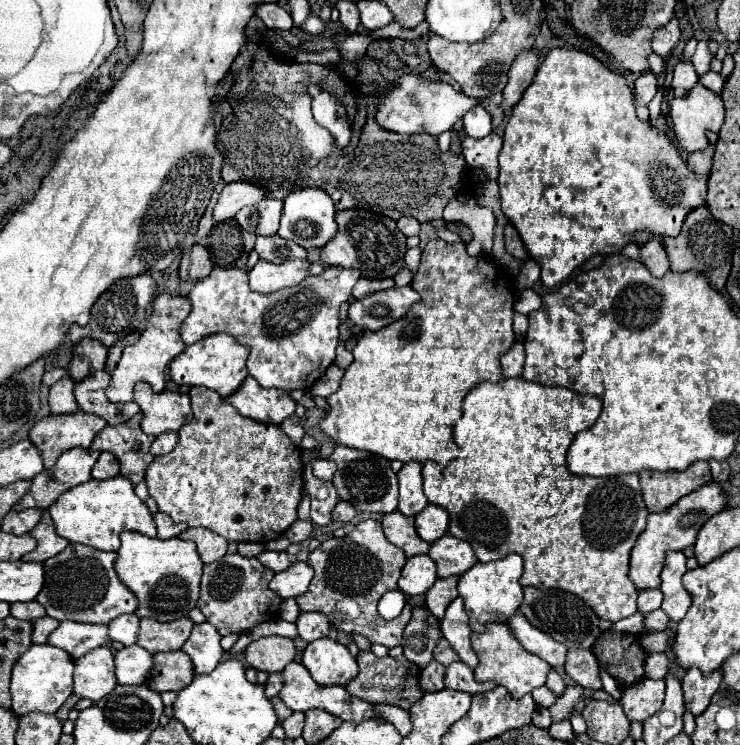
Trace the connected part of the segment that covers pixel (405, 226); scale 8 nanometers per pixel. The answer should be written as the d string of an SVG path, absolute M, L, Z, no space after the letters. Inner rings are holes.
M410 216L400 218L396 224L404 236L418 236L418 232L420 232L420 222L416 218L410 218Z

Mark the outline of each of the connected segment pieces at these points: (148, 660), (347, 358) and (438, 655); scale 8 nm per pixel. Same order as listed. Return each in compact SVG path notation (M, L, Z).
M128 646L116 652L116 680L118 684L134 684L140 686L148 678L148 672L152 668L152 654L144 652L140 646Z
M344 343L338 344L338 348L336 348L336 366L340 366L340 368L346 368L350 362L352 362L352 354L348 352Z
M440 638L438 644L436 644L436 648L434 648L434 660L440 662L442 666L448 666L448 664L456 662L458 656L456 656L456 652L452 652L450 644L444 638Z

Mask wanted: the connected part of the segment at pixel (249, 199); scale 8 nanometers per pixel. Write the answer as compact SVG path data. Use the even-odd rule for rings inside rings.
M244 182L226 184L224 190L220 192L218 204L214 206L214 212L212 212L214 222L226 222L226 220L234 218L238 210L260 202L264 198L264 194L266 192L262 188L256 188L254 184L244 184Z

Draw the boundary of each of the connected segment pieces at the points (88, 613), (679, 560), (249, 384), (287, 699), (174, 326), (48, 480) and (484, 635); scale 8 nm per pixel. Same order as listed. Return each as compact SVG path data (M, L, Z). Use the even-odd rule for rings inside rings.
M68 544L58 556L44 562L44 588L36 600L46 608L48 616L62 622L74 620L84 624L108 624L120 614L134 612L136 598L124 588L114 572L114 552L102 552L84 544Z
M670 552L660 576L662 580L660 592L664 594L664 602L660 608L672 622L680 622L690 608L688 592L682 586L684 572L686 572L686 556L682 552Z
M248 376L242 386L224 400L232 404L242 416L264 424L282 424L294 414L296 408L288 392L260 388L252 376Z
M290 662L284 670L282 670L282 690L278 692L278 698L294 712L308 712L312 708L318 708L318 710L326 710L328 714L334 714L342 720L354 720L354 722L360 722L364 718L380 718L374 710L372 710L372 704L370 702L364 702L364 700L356 700L354 696L348 696L346 688L324 688L320 684L316 684L310 676L310 672L300 664L300 662Z
M160 294L154 300L154 310L152 316L146 324L146 330L142 332L140 340L132 346L126 346L122 352L122 358L112 372L112 380L106 388L106 396L112 402L132 402L132 390L136 382L148 382L152 390L158 394L164 390L166 384L166 366L170 364L172 358L176 358L184 350L184 342L180 338L180 324L188 316L188 300L182 296L170 296L170 294Z
M84 448L64 452L50 470L44 470L40 472L40 476L34 476L30 490L14 504L12 510L20 512L26 508L38 508L38 510L50 508L50 504L62 492L90 480L90 470L98 456L100 456L98 452Z
M486 624L484 632L474 632L472 648L478 654L478 666L474 670L474 678L478 682L492 680L492 682L508 688L508 692L514 696L514 700L520 700L524 694L532 692L534 688L544 686L544 682L546 682L546 674L548 674L550 666L544 660L540 660L534 654L520 648L520 644L516 644L516 638L512 636L512 632L508 632L506 624Z

